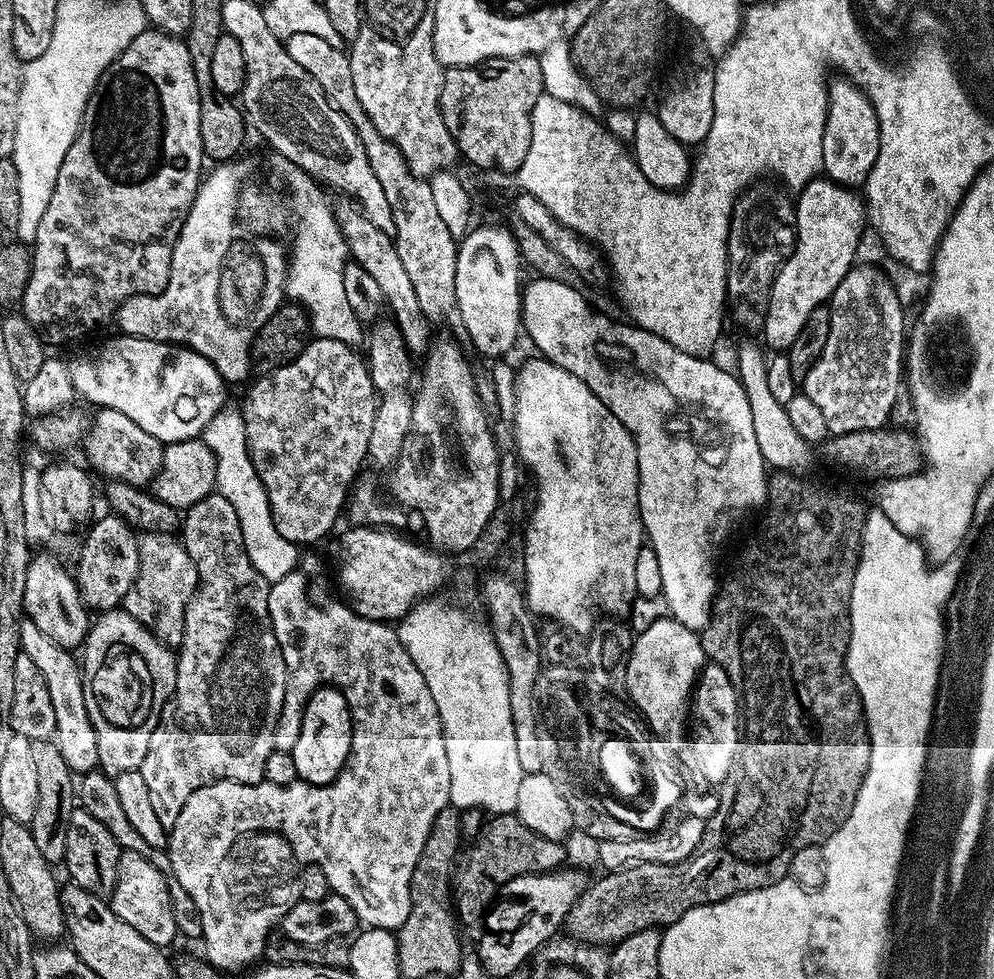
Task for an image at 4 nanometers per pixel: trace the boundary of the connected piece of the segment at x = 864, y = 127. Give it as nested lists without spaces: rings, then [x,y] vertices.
[[[847,78],[833,79],[828,86],[828,113],[826,114],[826,130],[822,134],[822,172],[827,179],[840,184],[843,188],[863,189],[870,178],[870,170],[874,170],[874,162],[878,162],[880,149],[880,119],[874,106],[868,101],[868,95]]]

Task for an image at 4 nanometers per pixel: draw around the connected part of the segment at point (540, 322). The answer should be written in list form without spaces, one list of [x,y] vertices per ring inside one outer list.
[[[548,277],[532,278],[528,284],[522,288],[520,298],[521,325],[523,335],[532,339],[532,344],[537,348],[539,355],[545,360],[549,360],[555,367],[566,370],[569,376],[578,378],[590,386],[590,390],[600,401],[612,411],[614,418],[622,422],[622,426],[632,435],[632,441],[638,454],[638,506],[640,507],[640,520],[644,524],[644,534],[647,543],[658,554],[658,570],[662,574],[662,599],[668,604],[668,611],[671,619],[682,622],[692,632],[703,633],[704,628],[712,617],[712,606],[718,591],[718,580],[715,580],[716,568],[712,565],[712,559],[716,556],[716,551],[724,544],[724,539],[728,536],[728,531],[747,514],[751,508],[757,510],[765,507],[768,499],[769,473],[762,454],[758,450],[758,438],[754,438],[754,417],[750,414],[750,402],[746,398],[746,390],[740,384],[740,377],[728,372],[724,368],[719,368],[716,364],[711,364],[711,359],[702,356],[691,356],[682,350],[678,350],[672,345],[671,340],[658,338],[656,332],[650,332],[643,326],[635,323],[615,324],[608,316],[603,316],[600,312],[595,312],[588,305],[588,300],[571,283],[564,281],[554,281]]]

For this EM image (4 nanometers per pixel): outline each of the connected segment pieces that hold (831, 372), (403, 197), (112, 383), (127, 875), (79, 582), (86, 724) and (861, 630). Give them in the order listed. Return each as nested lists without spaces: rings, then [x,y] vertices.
[[[860,262],[849,270],[846,278],[842,278],[842,282],[838,282],[838,290],[834,290],[834,294],[827,307],[830,310],[830,334],[826,338],[826,346],[822,350],[822,354],[816,359],[814,366],[804,375],[802,392],[822,410],[829,433],[845,436],[854,430],[883,428],[889,423],[888,415],[891,414],[892,407],[895,406],[900,392],[902,396],[902,377],[906,372],[906,324],[904,328],[904,308],[900,305],[900,296],[896,293],[895,286],[874,265]]]
[[[294,34],[289,36],[286,40],[286,47],[290,58],[294,58],[294,62],[298,62],[298,66],[302,66],[302,70],[306,70],[306,74],[316,77],[318,86],[322,86],[328,101],[339,112],[343,112],[344,117],[350,123],[356,125],[356,130],[360,134],[360,141],[366,150],[366,158],[370,158],[370,166],[374,168],[374,175],[378,178],[378,182],[382,182],[382,190],[386,190],[386,202],[390,202],[390,210],[394,218],[394,239],[398,250],[398,258],[402,258],[402,267],[406,269],[410,283],[414,286],[414,294],[418,298],[418,306],[422,306],[422,310],[428,315],[428,319],[433,322],[445,320],[448,324],[459,325],[460,314],[456,308],[454,284],[458,240],[457,237],[450,234],[450,230],[438,210],[436,194],[431,183],[410,171],[400,151],[385,136],[378,134],[374,122],[370,122],[370,118],[362,110],[362,106],[358,102],[358,94],[354,94],[354,78],[350,78],[348,52],[343,47],[326,42],[323,38],[318,38],[314,34]]]
[[[116,334],[113,340],[108,340],[89,352],[78,353],[73,360],[67,361],[67,365],[74,390],[81,401],[89,400],[96,404],[97,409],[109,408],[118,410],[118,414],[126,414],[130,422],[138,422],[138,426],[142,426],[146,434],[154,434],[154,438],[158,438],[163,445],[197,439],[206,425],[226,406],[226,382],[220,377],[216,367],[202,354],[183,346]]]
[[[121,851],[118,878],[110,897],[110,903],[114,914],[118,914],[118,918],[122,918],[122,922],[126,922],[126,926],[134,926],[134,930],[138,930],[138,934],[142,934],[142,938],[146,938],[146,942],[154,942],[154,946],[167,949],[168,943],[174,938],[177,939],[174,910],[170,902],[170,890],[166,890],[164,873],[158,870],[158,866],[150,866],[150,862],[146,862],[146,858],[142,858],[142,854]]]
[[[107,514],[88,532],[84,545],[80,548],[80,561],[74,567],[74,579],[80,597],[93,613],[108,612],[112,608],[121,607],[136,587],[136,579],[140,576],[140,541],[137,529],[131,528],[121,516]]]
[[[27,618],[21,619],[20,622],[20,651],[26,658],[30,658],[30,662],[34,662],[34,666],[38,666],[38,674],[42,674],[42,678],[46,682],[46,690],[50,690],[50,702],[54,705],[54,722],[56,723],[54,739],[62,750],[62,758],[66,758],[66,766],[74,774],[97,771],[100,762],[98,738],[94,734],[94,726],[90,722],[90,714],[86,710],[84,677],[77,657],[75,660],[72,657],[75,655],[69,649],[58,646],[58,642],[54,642],[54,638],[49,638],[43,630],[38,630],[38,626],[34,626],[34,622]]]
[[[872,518],[865,519],[864,521],[864,535],[862,537],[862,547],[860,549],[860,561],[856,563],[856,577],[852,583],[852,601],[848,607],[848,677],[852,679],[856,684],[856,689],[860,695],[860,701],[862,706],[865,708],[867,704],[924,704],[924,696],[932,696],[932,640],[940,640],[940,608],[946,603],[946,597],[948,591],[952,588],[952,576],[948,572],[928,572],[928,567],[930,567],[930,561],[927,556],[922,554],[922,545],[919,539],[906,536],[902,532],[898,532],[896,527],[894,527],[890,521],[877,518],[877,520],[872,520]]]

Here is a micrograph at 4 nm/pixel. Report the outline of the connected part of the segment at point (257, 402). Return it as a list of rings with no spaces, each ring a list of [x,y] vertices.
[[[309,339],[304,349],[293,360],[289,360],[288,363],[281,368],[276,368],[273,372],[256,378],[260,380],[254,381],[255,379],[253,379],[251,381],[251,384],[253,383],[252,389],[249,390],[244,404],[242,403],[250,458],[254,462],[254,470],[258,470],[258,478],[262,478],[262,486],[266,486],[266,494],[270,502],[274,526],[278,526],[278,534],[282,534],[282,538],[286,538],[291,544],[297,546],[305,546],[304,544],[312,544],[315,540],[322,539],[335,526],[336,519],[342,516],[342,513],[345,511],[346,501],[354,481],[361,475],[362,469],[360,467],[366,464],[368,460],[370,430],[374,430],[378,393],[368,373],[365,357],[361,353],[359,356],[356,351],[355,347],[343,344],[337,340]]]

